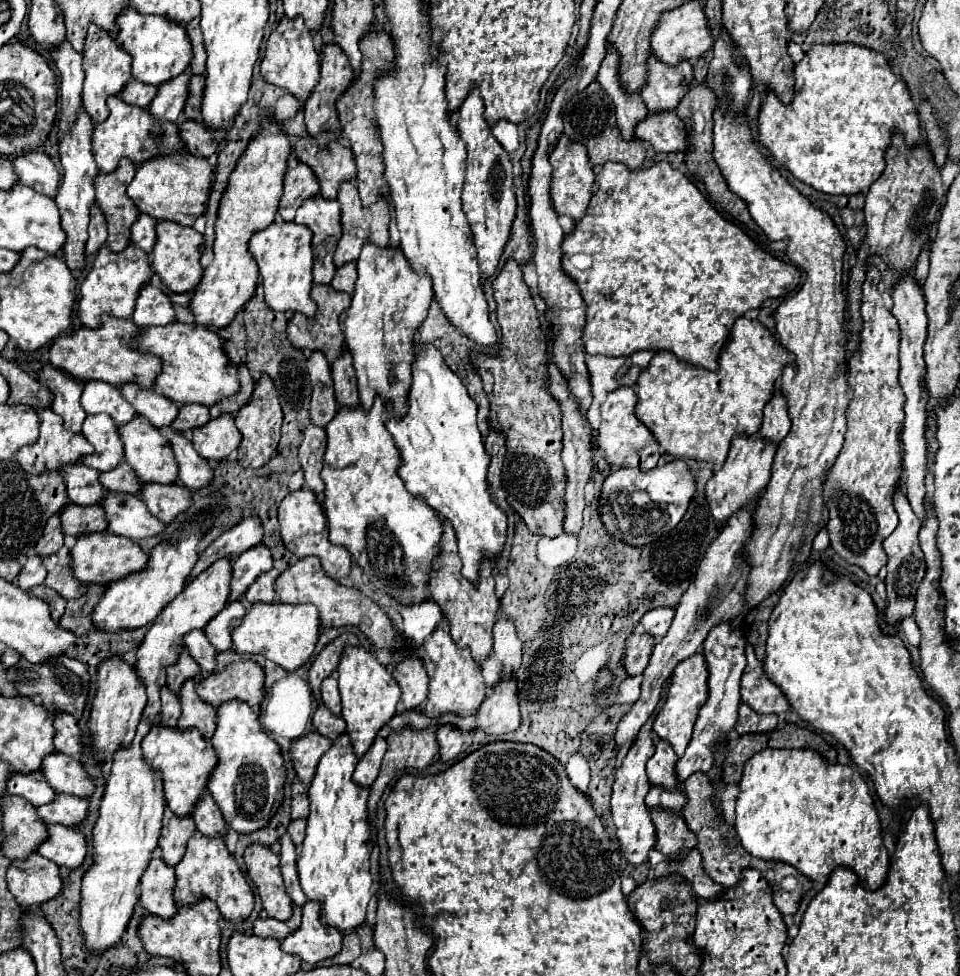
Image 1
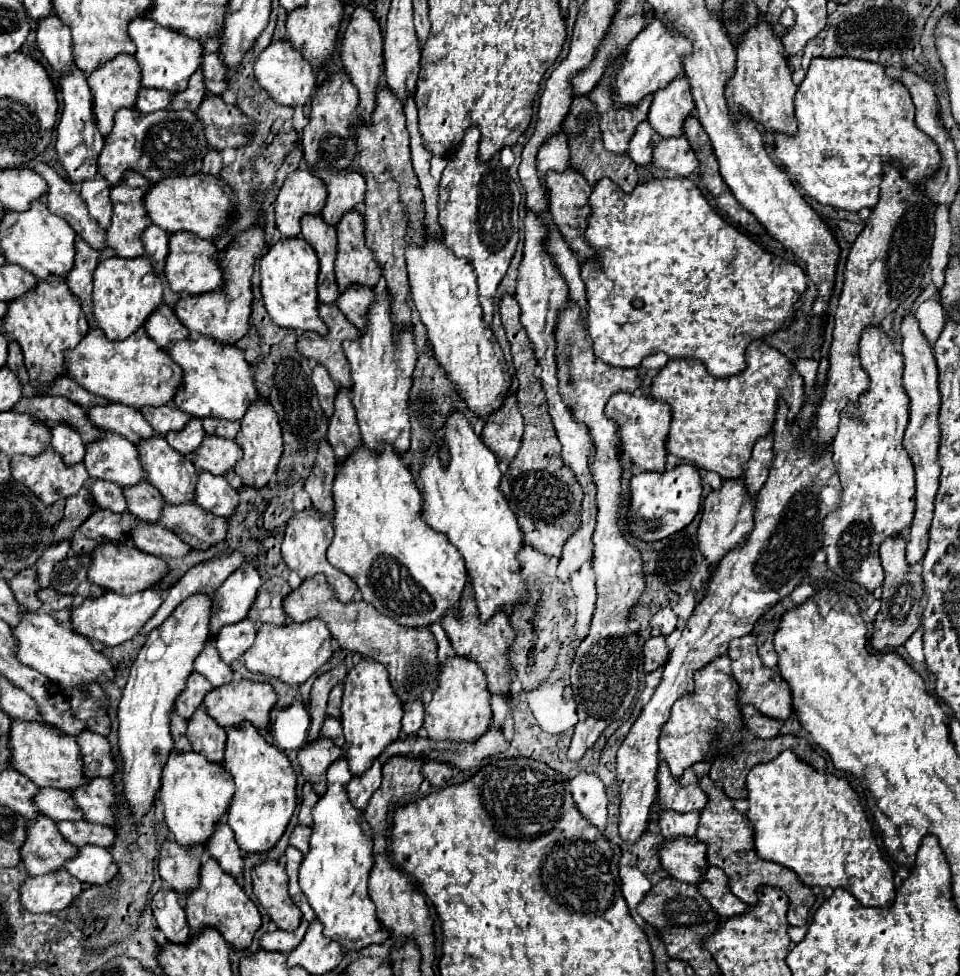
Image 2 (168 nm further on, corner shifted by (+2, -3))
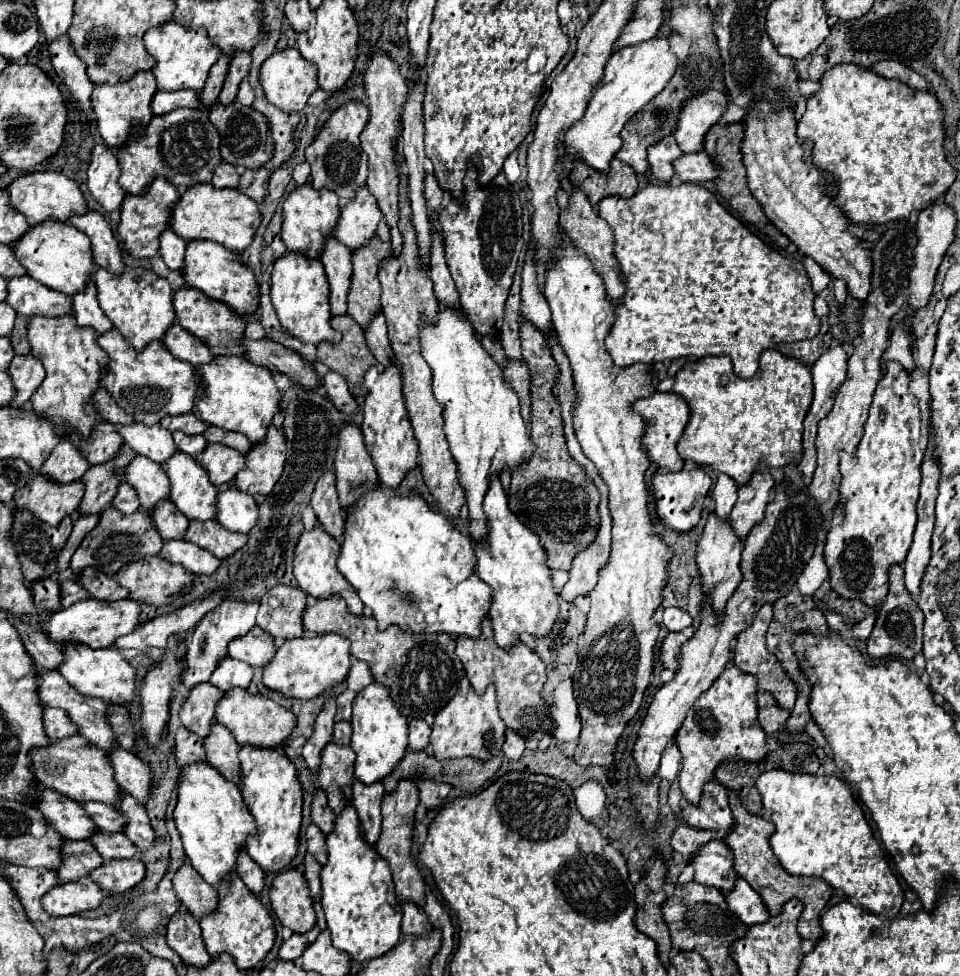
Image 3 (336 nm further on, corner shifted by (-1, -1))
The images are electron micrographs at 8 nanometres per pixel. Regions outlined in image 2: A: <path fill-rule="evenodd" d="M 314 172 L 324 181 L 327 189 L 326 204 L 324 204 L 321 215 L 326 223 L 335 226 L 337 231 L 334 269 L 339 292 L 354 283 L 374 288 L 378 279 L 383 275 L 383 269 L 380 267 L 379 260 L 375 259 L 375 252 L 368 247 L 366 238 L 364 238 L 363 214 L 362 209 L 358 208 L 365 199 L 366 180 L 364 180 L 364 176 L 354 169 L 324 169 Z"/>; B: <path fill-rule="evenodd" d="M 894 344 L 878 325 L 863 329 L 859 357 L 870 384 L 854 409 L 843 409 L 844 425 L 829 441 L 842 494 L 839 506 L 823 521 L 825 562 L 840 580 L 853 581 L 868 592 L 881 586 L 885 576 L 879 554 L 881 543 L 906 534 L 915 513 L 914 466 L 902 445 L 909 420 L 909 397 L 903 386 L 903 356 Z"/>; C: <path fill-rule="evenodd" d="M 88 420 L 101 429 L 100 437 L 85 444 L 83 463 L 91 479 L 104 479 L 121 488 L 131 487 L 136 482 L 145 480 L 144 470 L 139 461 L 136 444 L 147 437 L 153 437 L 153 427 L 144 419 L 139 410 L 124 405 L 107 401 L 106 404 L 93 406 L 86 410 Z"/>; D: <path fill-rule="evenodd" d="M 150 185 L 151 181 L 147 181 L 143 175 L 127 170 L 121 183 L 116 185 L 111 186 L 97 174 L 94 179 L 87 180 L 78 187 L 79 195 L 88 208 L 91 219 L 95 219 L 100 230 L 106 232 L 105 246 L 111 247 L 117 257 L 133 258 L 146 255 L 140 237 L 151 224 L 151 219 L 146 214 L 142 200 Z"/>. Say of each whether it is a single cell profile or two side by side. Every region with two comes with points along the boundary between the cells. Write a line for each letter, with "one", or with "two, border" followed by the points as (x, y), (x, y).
A: two, border (357, 208), (347, 210), (336, 221), (335, 226)
B: one
C: two, border (101, 430), (106, 429), (118, 432), (135, 444)
D: two, border (111, 186), (108, 189), (108, 195), (112, 211), (110, 224), (106, 231)

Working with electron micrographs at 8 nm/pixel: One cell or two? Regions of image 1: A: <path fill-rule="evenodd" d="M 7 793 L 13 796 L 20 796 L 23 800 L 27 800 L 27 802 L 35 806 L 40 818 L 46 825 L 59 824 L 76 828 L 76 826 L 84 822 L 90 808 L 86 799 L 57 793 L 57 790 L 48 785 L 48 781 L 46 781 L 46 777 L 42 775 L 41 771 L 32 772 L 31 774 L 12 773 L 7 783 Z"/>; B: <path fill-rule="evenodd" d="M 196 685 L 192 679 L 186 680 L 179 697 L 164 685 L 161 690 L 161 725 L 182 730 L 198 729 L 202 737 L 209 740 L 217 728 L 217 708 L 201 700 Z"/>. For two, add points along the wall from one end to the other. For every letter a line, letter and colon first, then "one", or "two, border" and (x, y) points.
A: two, border (57, 793), (48, 803), (36, 808)
B: two, border (179, 697), (180, 714), (176, 722), (177, 726)

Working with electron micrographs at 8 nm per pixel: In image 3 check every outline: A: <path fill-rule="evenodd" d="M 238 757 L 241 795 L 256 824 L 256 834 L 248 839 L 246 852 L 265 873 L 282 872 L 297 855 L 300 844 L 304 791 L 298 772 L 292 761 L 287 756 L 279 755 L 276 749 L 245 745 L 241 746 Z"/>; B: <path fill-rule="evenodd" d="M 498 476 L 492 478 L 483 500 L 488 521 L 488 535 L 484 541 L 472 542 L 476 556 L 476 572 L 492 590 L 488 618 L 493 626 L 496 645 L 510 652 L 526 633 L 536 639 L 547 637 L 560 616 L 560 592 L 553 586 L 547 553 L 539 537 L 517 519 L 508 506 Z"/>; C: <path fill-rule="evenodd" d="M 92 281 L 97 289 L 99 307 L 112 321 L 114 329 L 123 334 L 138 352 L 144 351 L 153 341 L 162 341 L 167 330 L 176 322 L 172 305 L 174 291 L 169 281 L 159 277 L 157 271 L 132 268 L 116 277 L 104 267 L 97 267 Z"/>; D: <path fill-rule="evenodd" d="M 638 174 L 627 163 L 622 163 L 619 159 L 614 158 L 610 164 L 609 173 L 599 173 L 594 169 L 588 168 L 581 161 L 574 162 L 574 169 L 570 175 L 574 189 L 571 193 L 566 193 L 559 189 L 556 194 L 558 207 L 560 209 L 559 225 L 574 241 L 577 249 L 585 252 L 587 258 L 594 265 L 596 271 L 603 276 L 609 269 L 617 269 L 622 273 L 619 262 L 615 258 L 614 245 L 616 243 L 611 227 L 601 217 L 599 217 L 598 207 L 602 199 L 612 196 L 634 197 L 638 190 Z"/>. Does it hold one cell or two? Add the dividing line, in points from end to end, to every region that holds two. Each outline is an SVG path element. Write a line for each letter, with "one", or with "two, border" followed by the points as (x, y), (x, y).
A: one
B: one
C: one
D: two, border (574, 188), (578, 188), (595, 208)

